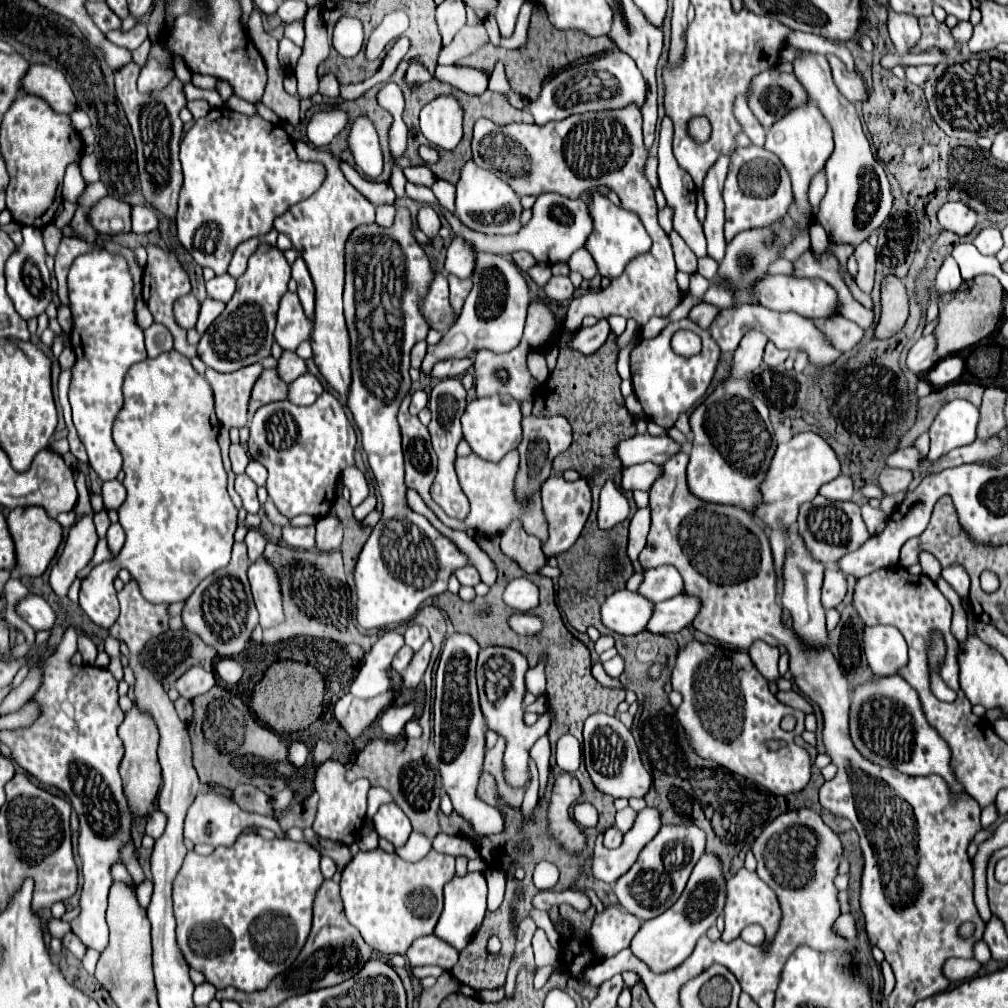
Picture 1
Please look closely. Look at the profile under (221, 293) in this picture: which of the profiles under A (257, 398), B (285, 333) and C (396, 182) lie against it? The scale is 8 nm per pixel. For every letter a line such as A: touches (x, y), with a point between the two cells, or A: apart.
A: apart
B: apart
C: apart

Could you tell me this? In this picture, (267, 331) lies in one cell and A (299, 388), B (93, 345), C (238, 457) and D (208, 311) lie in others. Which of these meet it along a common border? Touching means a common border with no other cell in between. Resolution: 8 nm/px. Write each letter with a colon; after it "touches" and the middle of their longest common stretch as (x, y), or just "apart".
A: apart
B: apart
C: apart
D: touches (215, 319)

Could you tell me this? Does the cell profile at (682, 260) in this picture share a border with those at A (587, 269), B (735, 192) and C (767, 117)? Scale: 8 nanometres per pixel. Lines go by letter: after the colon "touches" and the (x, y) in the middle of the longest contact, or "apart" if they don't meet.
A: apart
B: apart
C: apart

